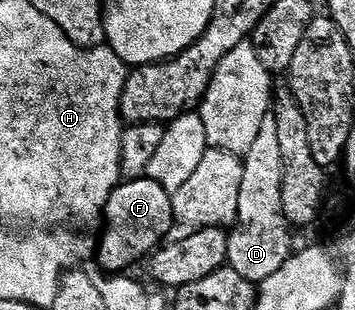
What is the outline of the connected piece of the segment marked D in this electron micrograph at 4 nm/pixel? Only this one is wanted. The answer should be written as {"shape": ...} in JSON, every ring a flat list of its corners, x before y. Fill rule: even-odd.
{"shape":[[267,115,261,122,261,131,253,146,243,156,243,173,241,174,241,198,237,201,237,219,229,232,229,254,227,264,237,274,249,278,256,286,265,278,277,274,281,266,291,256,292,225,287,223,285,210,281,202,283,185,283,163,281,162,281,145,277,138,277,122,274,115]]}

